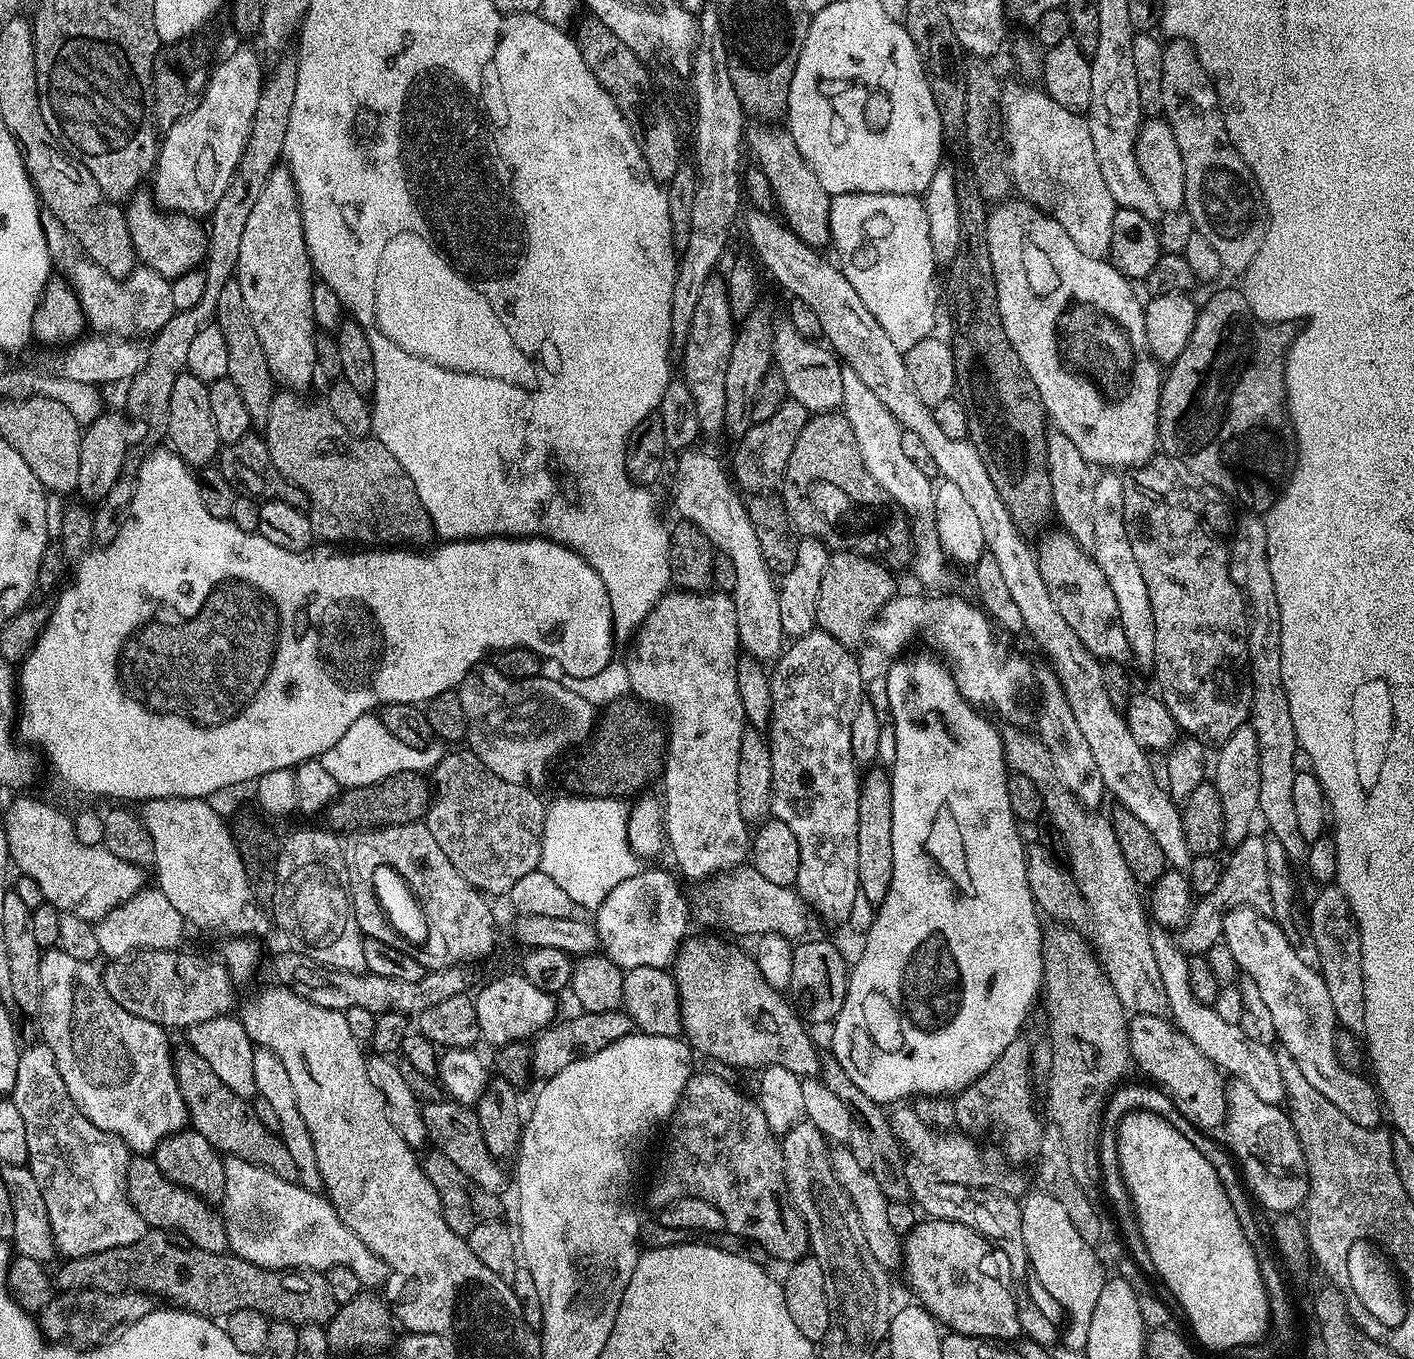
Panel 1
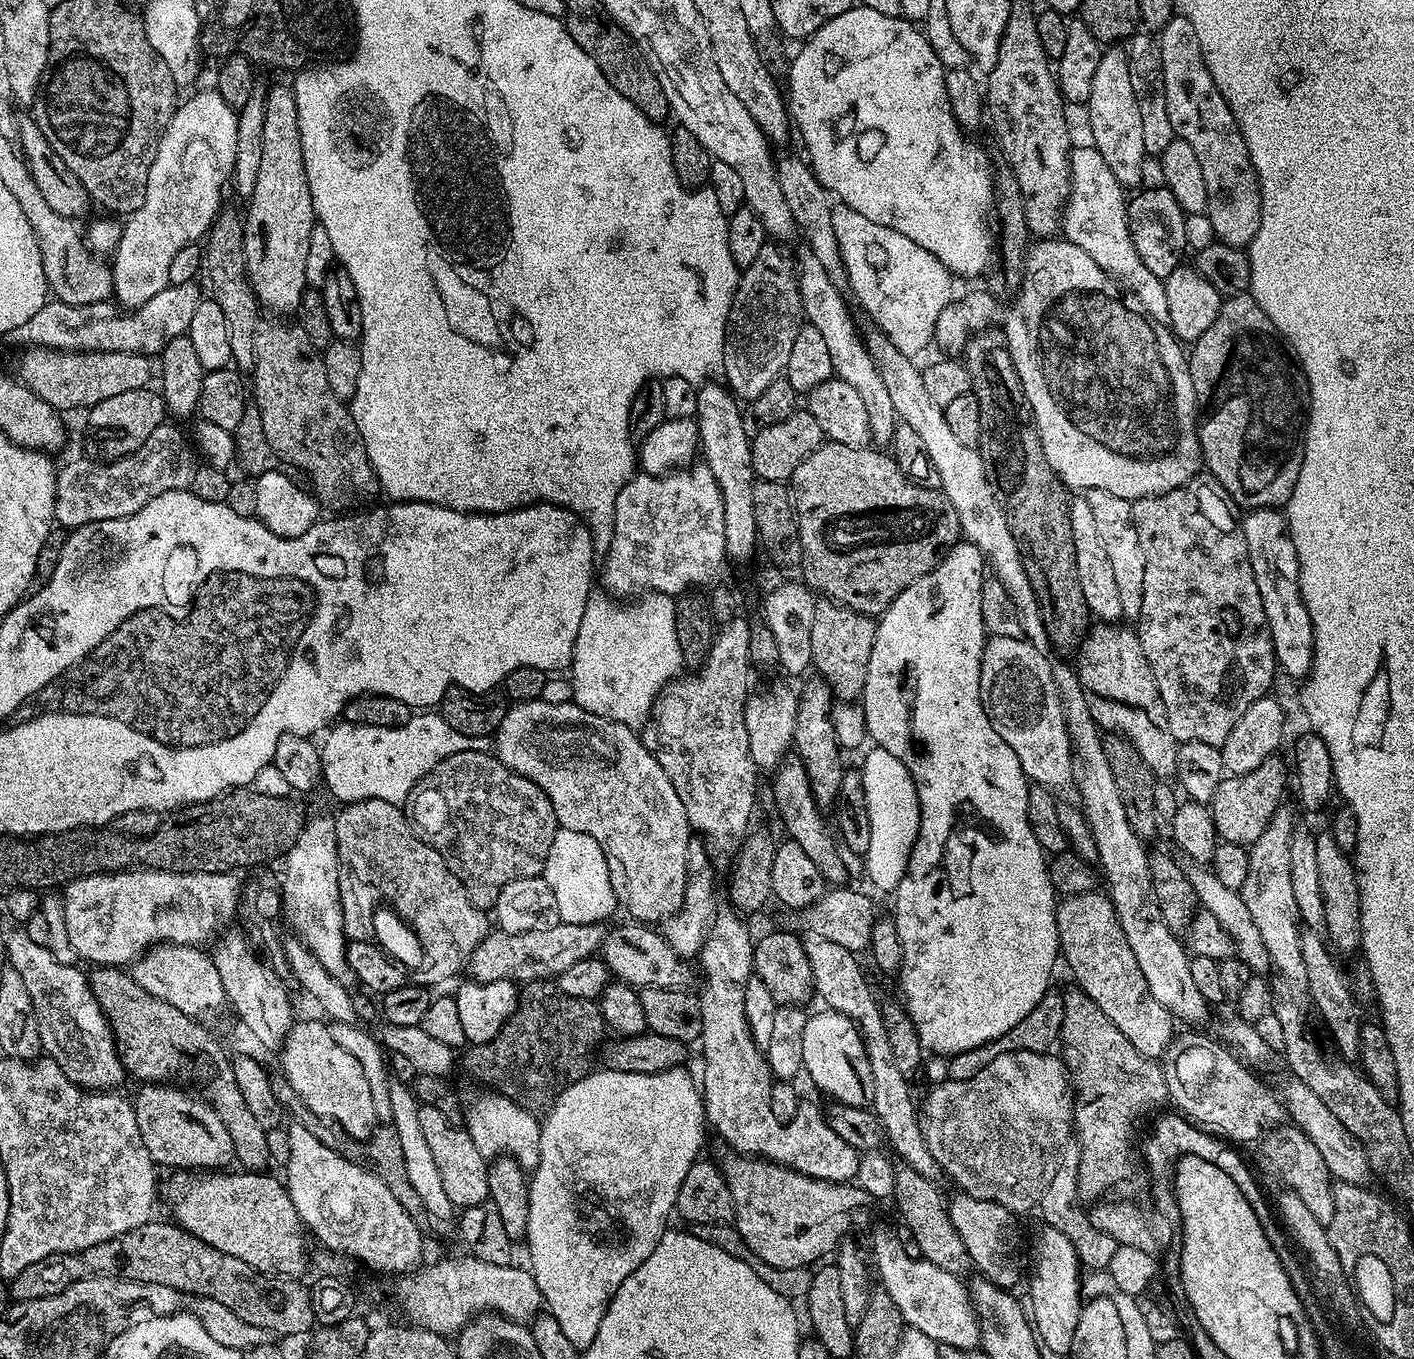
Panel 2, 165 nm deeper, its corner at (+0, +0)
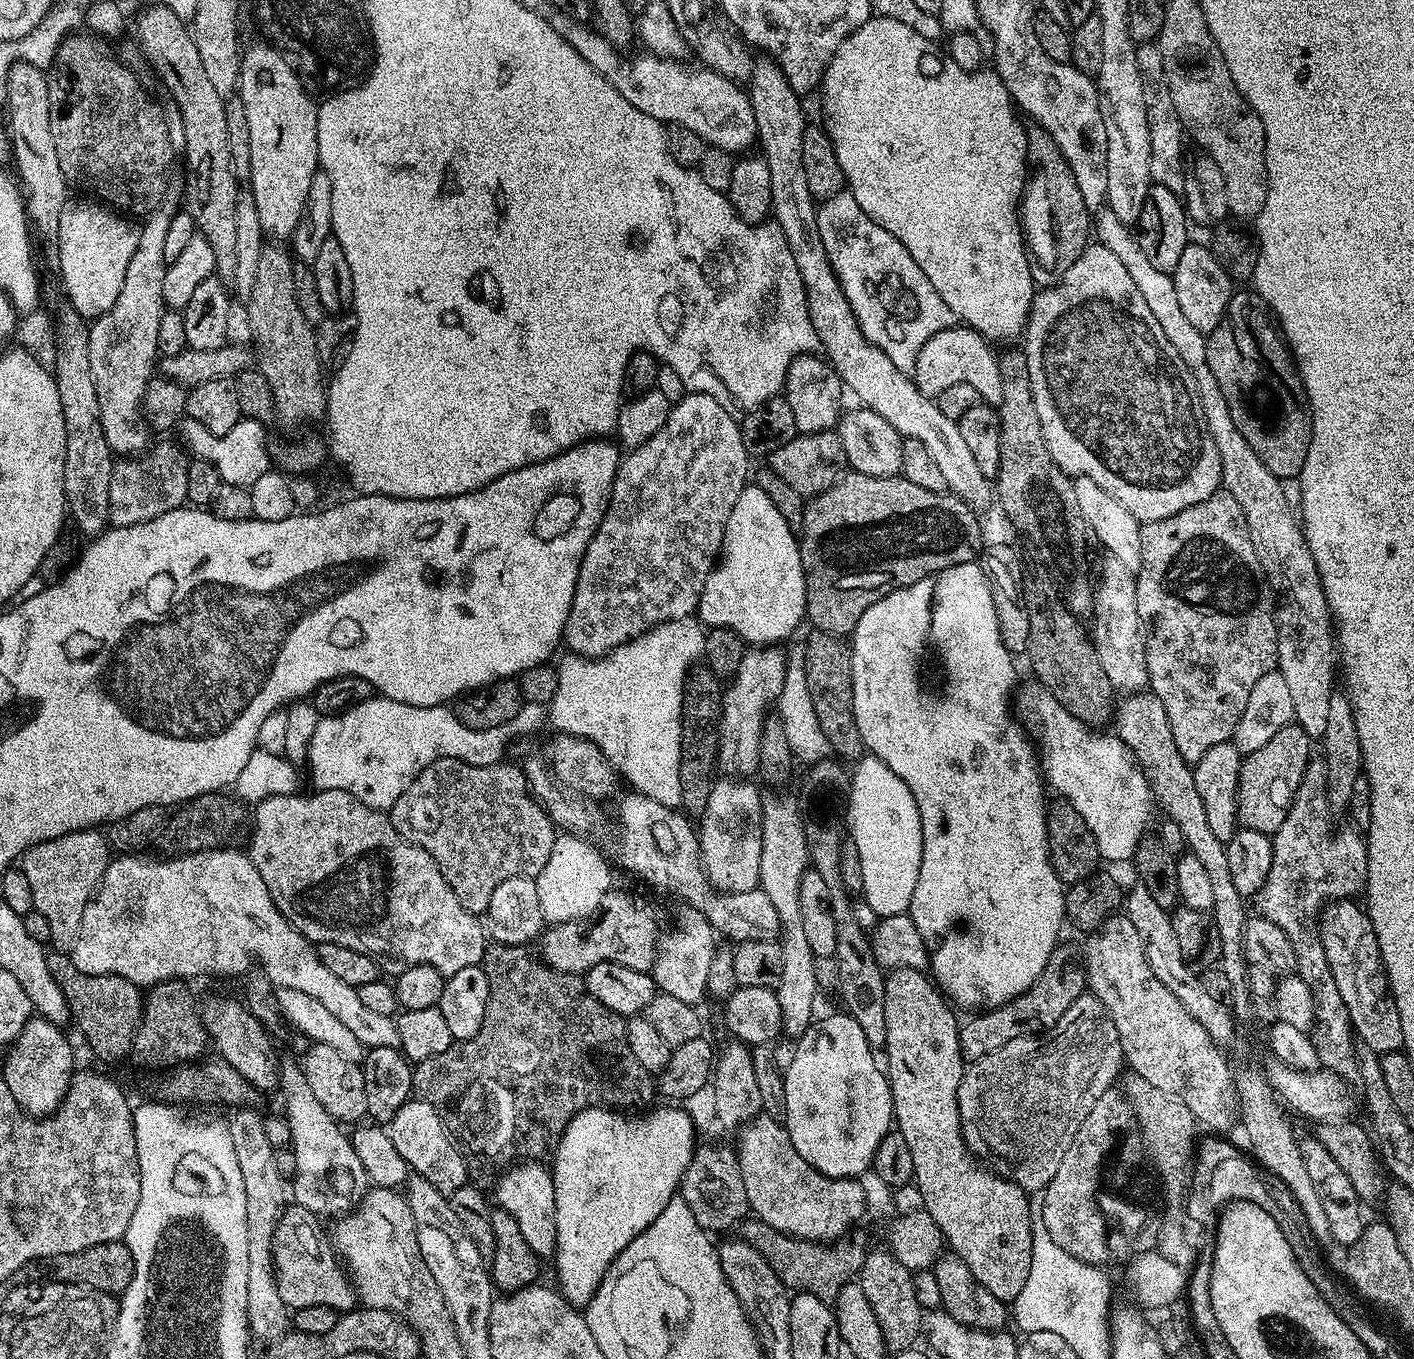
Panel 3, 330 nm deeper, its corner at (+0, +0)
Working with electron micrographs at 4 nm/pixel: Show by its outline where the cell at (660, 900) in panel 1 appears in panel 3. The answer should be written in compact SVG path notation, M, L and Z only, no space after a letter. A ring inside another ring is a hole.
M720 778L712 785L708 803L705 805L698 820L698 851L704 864L704 873L708 881L716 887L716 891L745 892L757 887L760 882L762 866L762 792L744 778Z

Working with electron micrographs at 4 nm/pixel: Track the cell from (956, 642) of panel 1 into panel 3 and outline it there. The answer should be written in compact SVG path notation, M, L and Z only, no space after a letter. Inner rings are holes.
M1031 683L1025 686L1020 700L1024 703L1025 714L1040 720L1038 752L1042 757L1042 775L1047 787L1051 791L1053 788L1057 797L1067 800L1082 818L1086 818L1086 826L1090 826L1105 861L1131 861L1145 839L1144 831L1152 820L1152 808L1154 812L1148 777L1119 736L1099 736L1096 733L1099 731L1074 718L1047 688Z

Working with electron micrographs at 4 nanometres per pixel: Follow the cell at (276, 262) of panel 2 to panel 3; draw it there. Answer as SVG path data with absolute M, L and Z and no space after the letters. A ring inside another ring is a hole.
M259 43L243 49L238 85L238 99L244 103L250 126L250 194L258 206L258 222L265 237L272 242L288 242L302 218L310 182L320 166L318 104L311 100L292 63L271 44Z

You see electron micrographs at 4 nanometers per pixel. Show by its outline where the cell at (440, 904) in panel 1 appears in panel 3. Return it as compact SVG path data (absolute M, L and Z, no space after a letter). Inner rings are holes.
M346 790L313 793L313 796L271 796L259 801L255 805L256 817L250 820L252 845L246 852L252 857L258 874L262 874L262 882L266 882L266 890L270 890L270 898L274 898L280 913L313 944L328 944L328 928L320 928L320 924L324 924L324 896L328 896L336 920L350 922L351 948L360 948L363 944L360 936L364 936L363 947L369 953L389 952L404 960L405 965L429 964L445 978L458 974L458 970L466 970L466 966L479 965L485 959L485 925L477 913L466 910L466 906L458 902L458 894L450 890L450 882L442 878L438 862L430 858L427 850L402 838L402 834L394 830L387 811L366 806L366 802L354 798L354 794Z

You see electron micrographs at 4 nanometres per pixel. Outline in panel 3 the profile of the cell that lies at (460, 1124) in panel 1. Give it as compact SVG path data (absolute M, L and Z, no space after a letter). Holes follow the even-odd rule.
M409 1098L386 1124L388 1137L394 1142L394 1150L402 1154L409 1169L421 1176L438 1191L451 1194L462 1185L469 1183L468 1164L465 1153L458 1147L448 1127L442 1122L438 1110L430 1102Z

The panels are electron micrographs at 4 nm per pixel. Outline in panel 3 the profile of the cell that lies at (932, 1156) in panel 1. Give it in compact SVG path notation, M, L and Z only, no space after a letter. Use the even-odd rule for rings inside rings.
M1091 994L1079 996L1074 1002L1074 1006L1070 1006L1070 1010L1064 1015L1063 1023L1047 1038L1043 1035L1014 1038L1014 1042L1006 1042L1006 1046L1002 1046L1002 1050L994 1050L994 1054L986 1054L986 1058L971 1061L965 1067L964 1077L958 1086L958 1108L960 1110L960 1129L964 1135L964 1141L968 1144L968 1151L984 1162L996 1160L995 1171L1006 1174L1007 1179L1013 1180L1025 1192L1043 1193L1050 1178L1054 1178L1054 1174L1058 1171L1058 1166L1062 1166L1062 1158L1066 1158L1066 1154L1070 1150L1070 1142L1074 1142L1074 1134L1078 1134L1078 1126L1082 1126L1082 1122L1086 1122L1090 1110L1094 1110L1094 1106L1098 1103L1098 1098L1102 1098L1102 1094L1106 1094L1106 1090L1110 1090L1121 1079L1120 1067L1123 1069L1125 1064L1124 1047L1120 1041L1118 1026L1114 1026L1106 1006L1102 1006L1100 999Z

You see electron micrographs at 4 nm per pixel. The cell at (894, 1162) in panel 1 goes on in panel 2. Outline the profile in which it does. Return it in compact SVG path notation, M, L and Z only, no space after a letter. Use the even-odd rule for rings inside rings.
M901 1163L896 1169L896 1195L894 1205L900 1211L902 1224L910 1228L914 1234L914 1242L918 1244L923 1259L934 1262L942 1270L954 1276L963 1277L964 1271L972 1268L972 1259L968 1257L966 1246L954 1230L954 1222L950 1222L946 1196L936 1189L936 1180L928 1180L918 1174L909 1164Z

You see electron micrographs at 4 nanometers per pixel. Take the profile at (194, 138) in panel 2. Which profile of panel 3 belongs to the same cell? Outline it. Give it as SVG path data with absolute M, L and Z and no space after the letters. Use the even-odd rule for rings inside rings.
M157 210L143 221L144 228L139 229L138 246L130 266L126 266L126 279L122 281L122 290L118 290L118 302L106 310L106 314L95 317L88 330L88 353L90 354L90 378L94 378L94 390L98 394L98 414L102 422L102 434L117 457L137 457L149 447L150 429L142 411L146 386L152 381L154 367L158 362L158 322L166 310L162 294L162 278L166 261L162 254L163 241L166 238L166 226L170 226L172 216Z

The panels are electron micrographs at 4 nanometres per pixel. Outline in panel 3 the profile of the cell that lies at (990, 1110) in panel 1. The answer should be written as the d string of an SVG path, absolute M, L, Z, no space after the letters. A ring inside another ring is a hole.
M1058 946L1049 958L1046 970L1042 970L1030 990L1001 1008L990 1008L979 1014L969 1015L972 1017L960 1024L960 1052L965 1061L986 1058L986 1054L1002 1050L1002 1046L1006 1046L1006 1042L1014 1042L1014 1038L1039 1036L1055 1029L1063 1021L1070 1006L1074 1006L1079 996L1085 995L1087 982L1088 970L1081 949Z

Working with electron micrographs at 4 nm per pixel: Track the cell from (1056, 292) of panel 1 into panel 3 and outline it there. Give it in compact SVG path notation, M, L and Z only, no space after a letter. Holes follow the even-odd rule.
M1099 242L1089 243L1084 253L1059 277L1057 284L1044 288L1032 297L1032 309L1028 311L1028 323L1022 333L1022 351L1026 358L1026 366L1030 366L1030 390L1034 390L1034 406L1038 406L1038 422L1042 422L1042 438L1046 438L1046 450L1050 450L1050 458L1058 462L1058 466L1075 478L1085 476L1098 482L1106 494L1114 494L1134 518L1145 520L1161 520L1170 518L1170 514L1178 514L1178 510L1186 510L1186 506L1194 506L1222 488L1222 458L1218 456L1218 446L1206 426L1206 418L1200 409L1200 399L1196 393L1196 381L1186 370L1182 358L1178 358L1178 350L1170 346L1162 326L1150 314L1150 306L1146 306L1146 298L1138 291L1138 286L1130 278L1126 266L1112 251L1106 250Z

